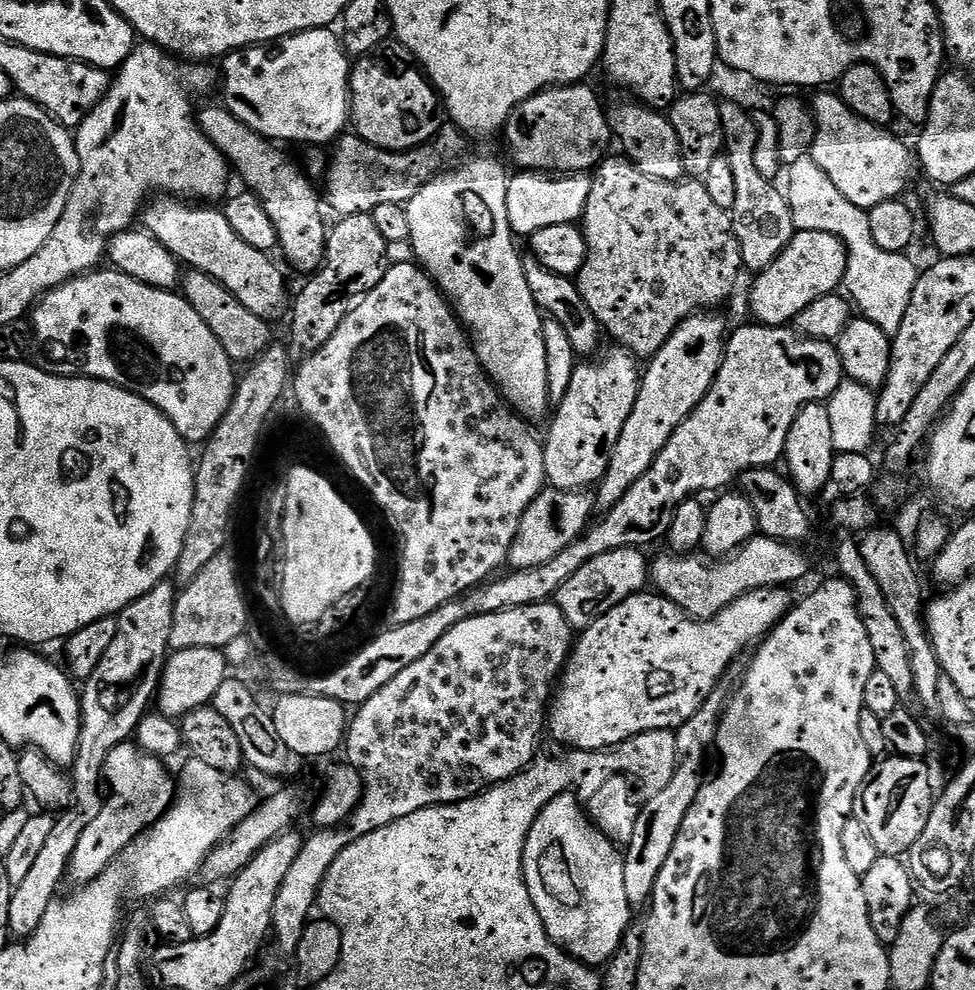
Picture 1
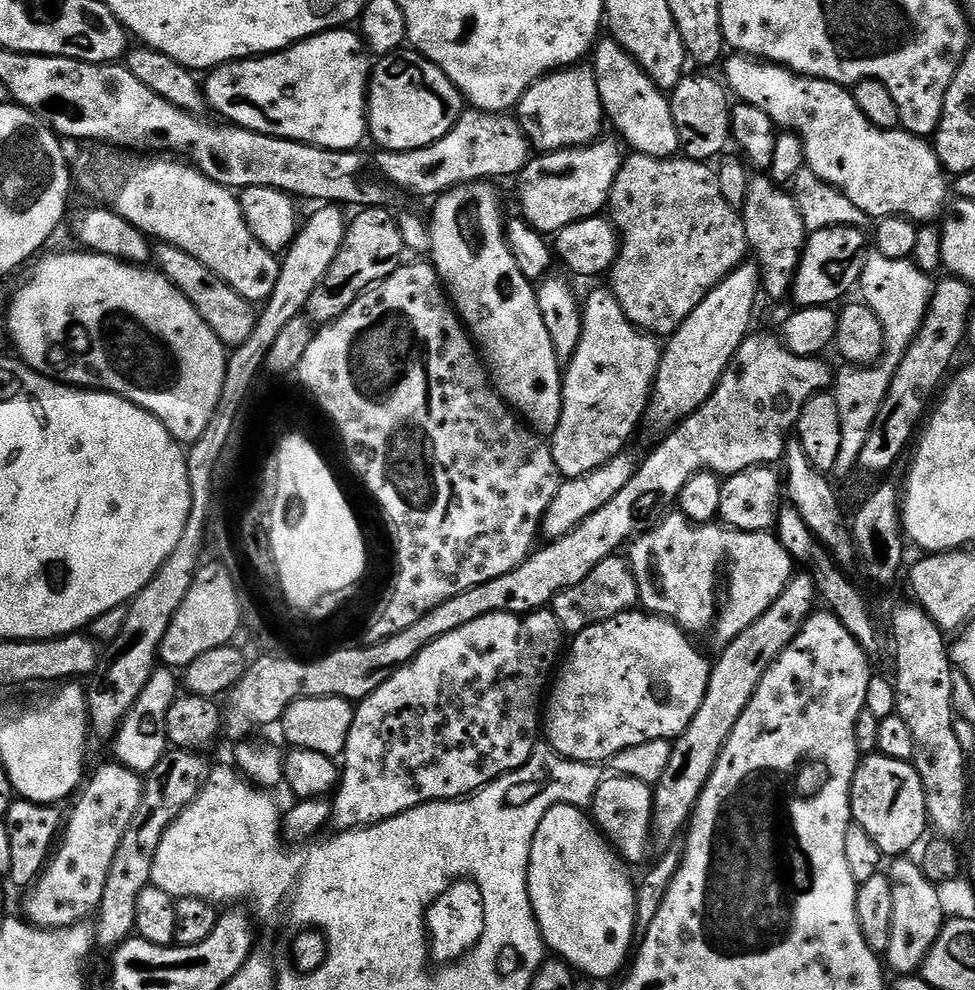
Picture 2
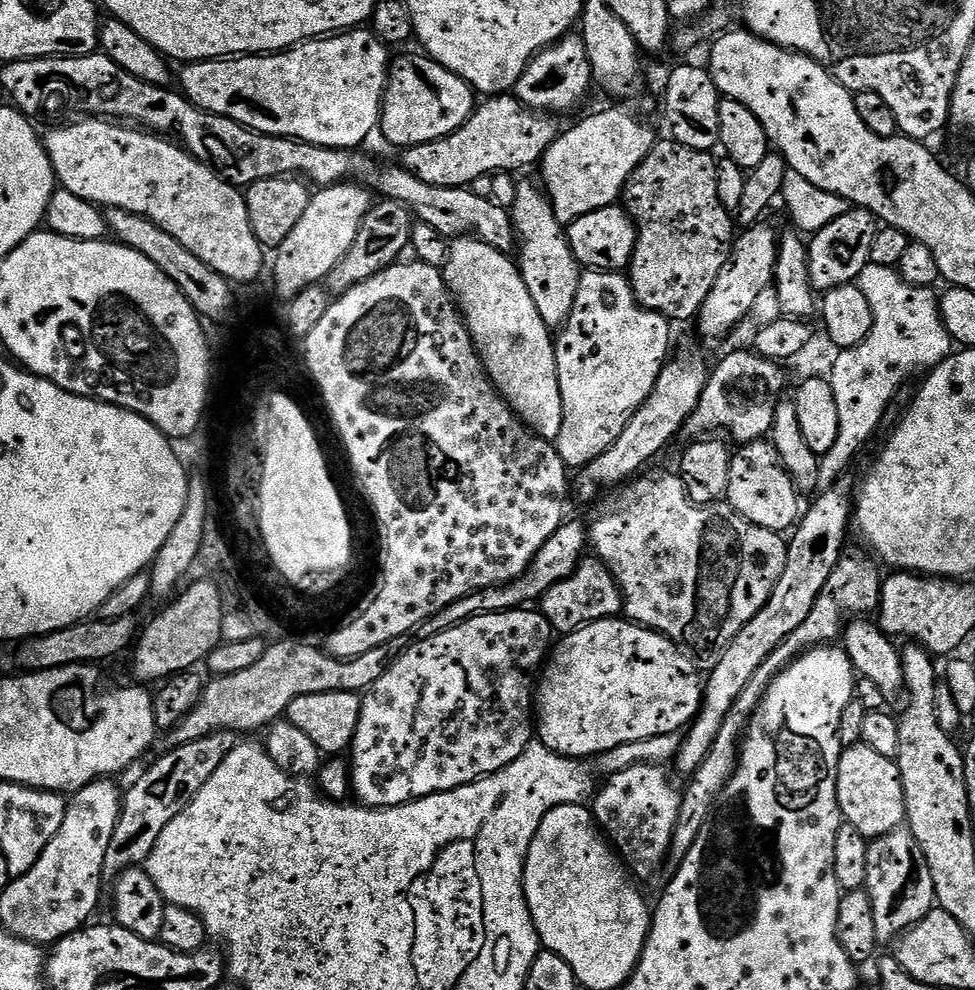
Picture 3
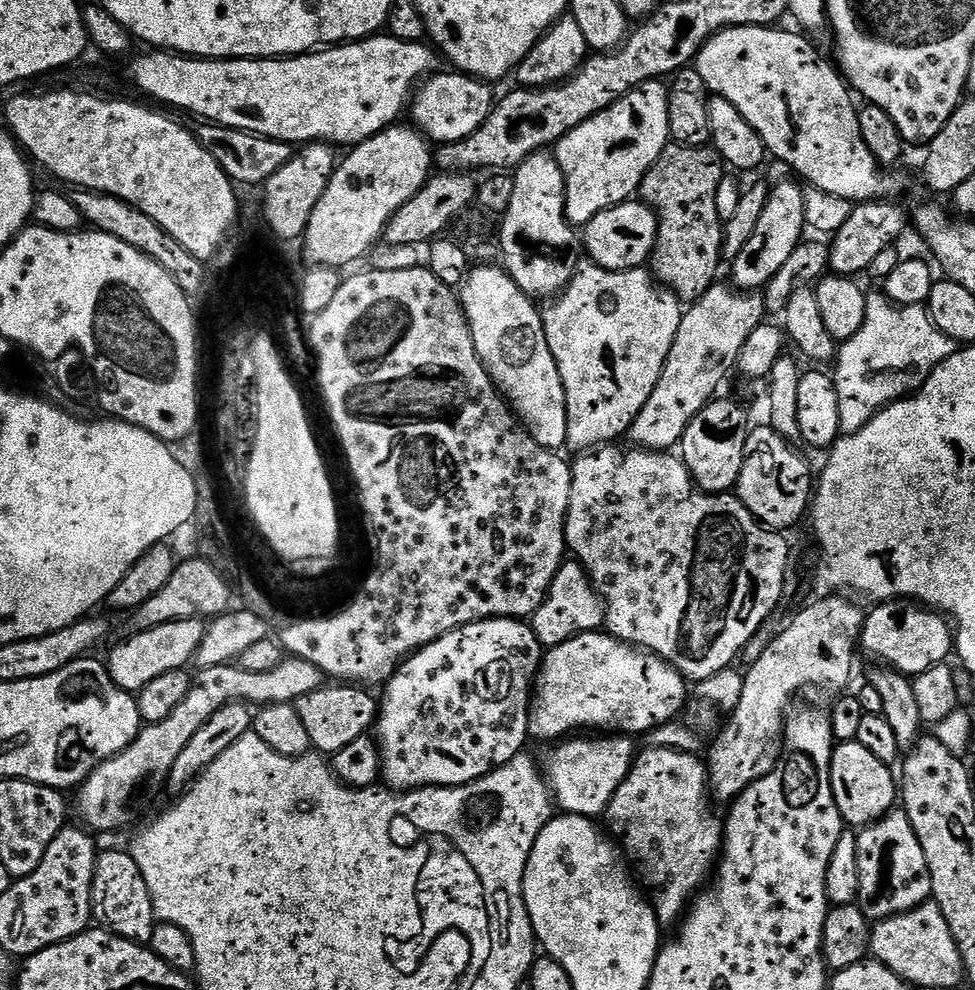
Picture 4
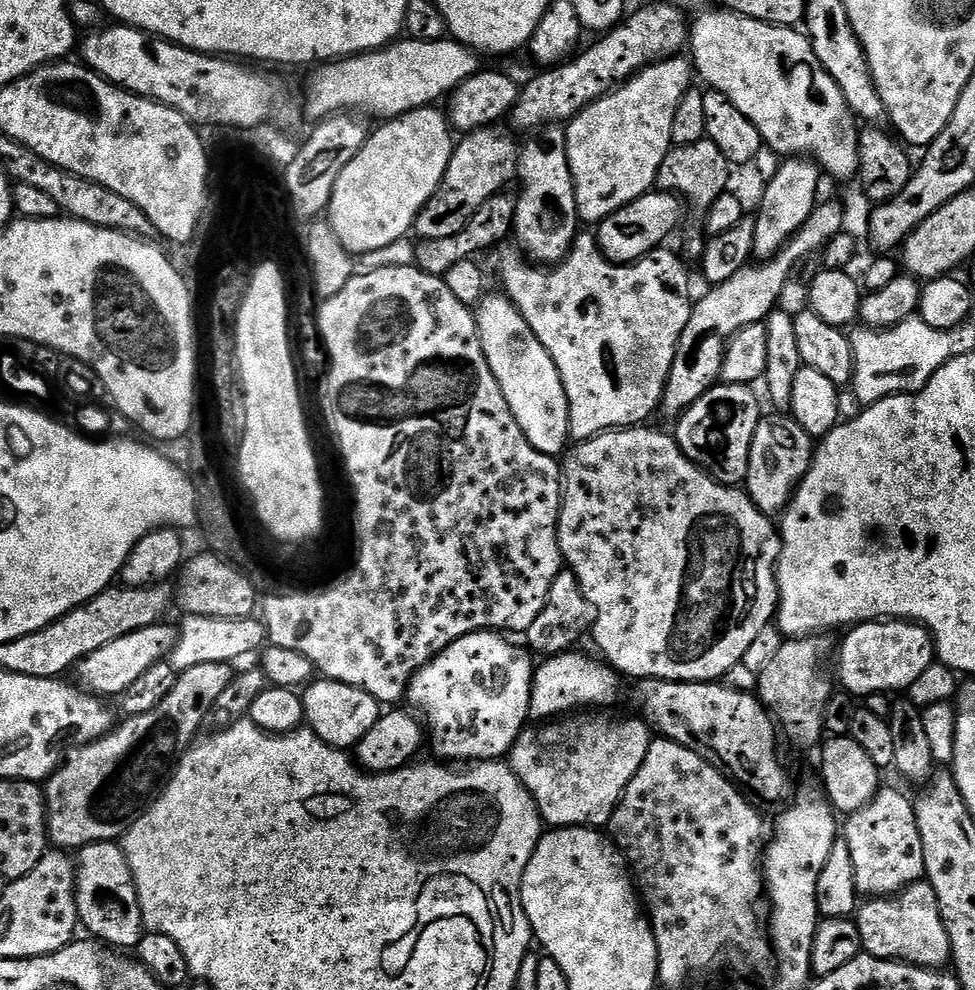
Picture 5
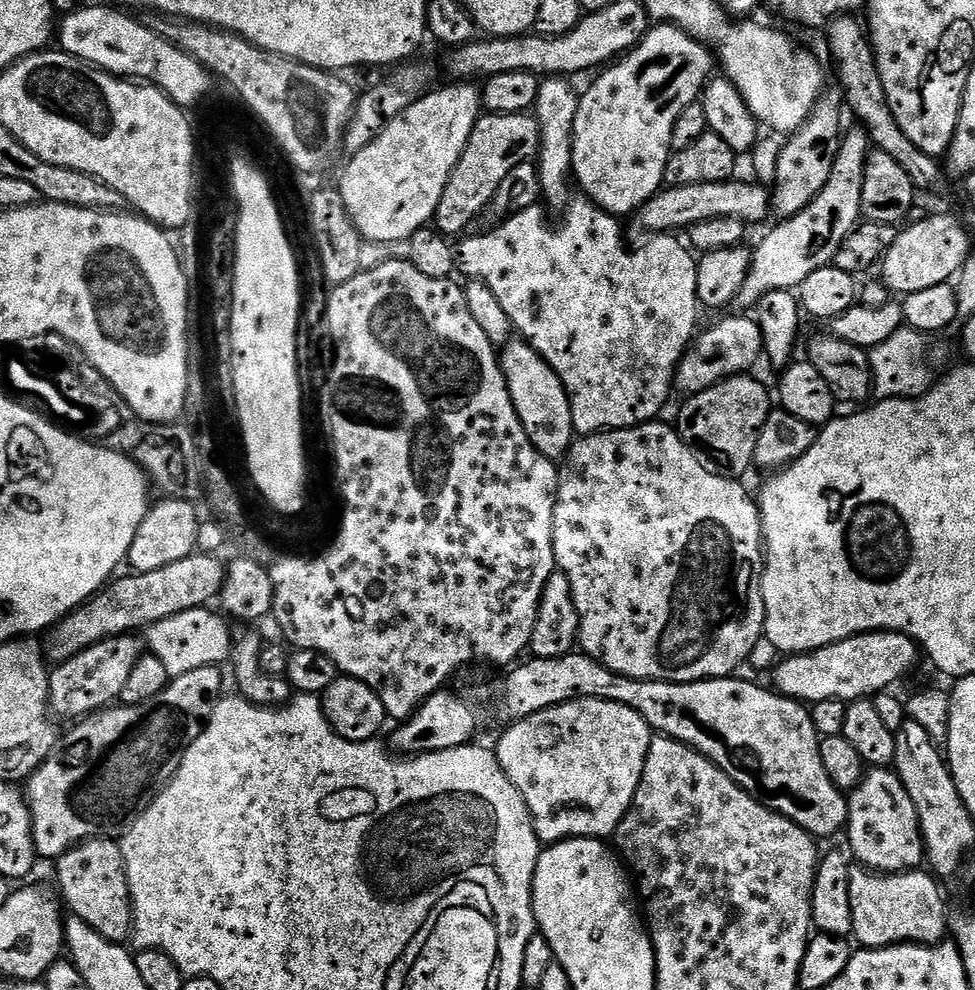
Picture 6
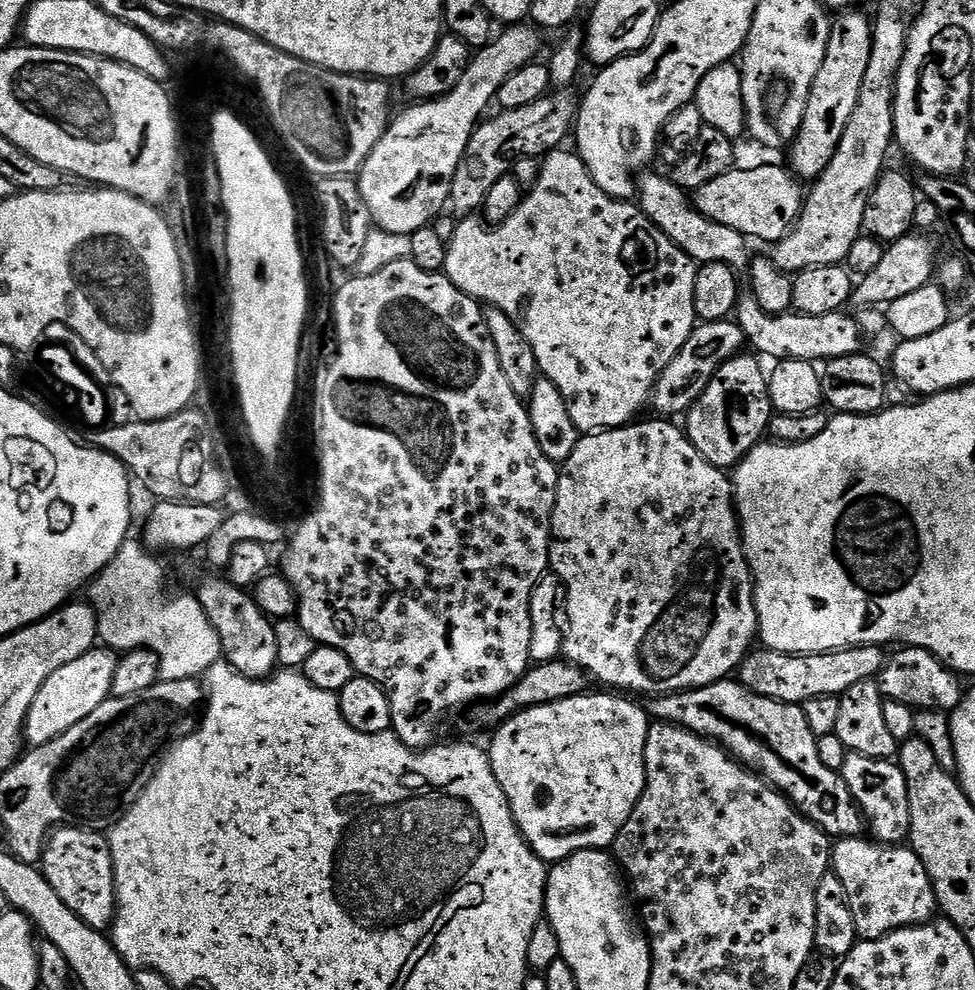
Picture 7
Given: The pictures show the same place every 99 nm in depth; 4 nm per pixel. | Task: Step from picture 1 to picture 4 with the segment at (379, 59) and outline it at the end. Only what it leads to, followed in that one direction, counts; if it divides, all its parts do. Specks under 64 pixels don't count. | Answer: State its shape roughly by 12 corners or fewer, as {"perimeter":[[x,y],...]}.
{"perimeter":[[440,70],[415,89],[411,123],[436,146],[474,134],[491,83]]}

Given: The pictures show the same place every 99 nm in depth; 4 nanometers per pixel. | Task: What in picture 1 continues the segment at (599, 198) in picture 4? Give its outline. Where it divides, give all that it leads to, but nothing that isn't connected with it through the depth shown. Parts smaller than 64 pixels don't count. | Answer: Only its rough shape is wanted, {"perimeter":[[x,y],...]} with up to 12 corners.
{"perimeter":[[517,171],[506,190],[513,233],[576,224],[592,176]]}

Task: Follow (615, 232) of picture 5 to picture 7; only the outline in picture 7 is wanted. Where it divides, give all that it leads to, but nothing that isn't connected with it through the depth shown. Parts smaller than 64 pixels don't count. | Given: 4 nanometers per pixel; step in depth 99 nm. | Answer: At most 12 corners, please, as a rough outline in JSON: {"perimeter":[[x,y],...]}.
{"perimeter":[[733,167],[696,209],[745,238],[779,242],[806,192],[787,167]]}

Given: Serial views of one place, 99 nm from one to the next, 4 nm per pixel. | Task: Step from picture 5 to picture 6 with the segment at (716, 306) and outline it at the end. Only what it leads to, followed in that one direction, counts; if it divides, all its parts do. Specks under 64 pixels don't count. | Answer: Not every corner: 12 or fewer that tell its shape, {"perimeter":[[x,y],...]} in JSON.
{"perimeter":[[843,137],[830,182],[755,245],[737,309],[833,263],[861,223],[870,151]]}

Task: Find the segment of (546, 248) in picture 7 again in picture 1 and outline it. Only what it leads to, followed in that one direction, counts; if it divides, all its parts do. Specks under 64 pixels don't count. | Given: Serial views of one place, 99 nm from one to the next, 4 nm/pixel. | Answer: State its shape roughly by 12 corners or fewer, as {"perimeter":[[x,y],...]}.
{"perimeter":[[637,357],[577,363],[543,441],[546,480],[599,485],[634,410]]}

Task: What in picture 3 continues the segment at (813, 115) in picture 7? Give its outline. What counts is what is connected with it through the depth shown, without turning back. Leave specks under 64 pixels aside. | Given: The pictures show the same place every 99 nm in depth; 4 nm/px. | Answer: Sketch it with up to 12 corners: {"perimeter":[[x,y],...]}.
{"perimeter":[[767,222],[735,237],[698,323],[724,336],[773,287],[781,233]]}

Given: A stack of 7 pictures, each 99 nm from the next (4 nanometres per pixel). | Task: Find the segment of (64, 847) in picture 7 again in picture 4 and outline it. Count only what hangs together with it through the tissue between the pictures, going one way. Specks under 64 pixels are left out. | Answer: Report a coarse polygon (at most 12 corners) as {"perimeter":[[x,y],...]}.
{"perimeter":[[101,851],[92,914],[107,931],[147,945],[154,892],[130,853]]}

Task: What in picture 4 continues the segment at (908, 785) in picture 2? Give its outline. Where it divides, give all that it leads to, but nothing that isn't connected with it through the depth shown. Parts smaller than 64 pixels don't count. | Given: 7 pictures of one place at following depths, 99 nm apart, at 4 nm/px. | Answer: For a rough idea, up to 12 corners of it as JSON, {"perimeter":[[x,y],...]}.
{"perimeter":[[866,746],[833,747],[830,782],[845,825],[897,807],[898,780]]}

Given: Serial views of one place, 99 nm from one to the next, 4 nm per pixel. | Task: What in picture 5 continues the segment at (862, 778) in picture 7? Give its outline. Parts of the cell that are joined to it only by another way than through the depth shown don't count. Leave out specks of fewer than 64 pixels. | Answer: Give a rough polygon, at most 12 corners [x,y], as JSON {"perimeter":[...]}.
{"perimeter":[[881,787],[842,824],[864,898],[925,879],[913,797]]}

